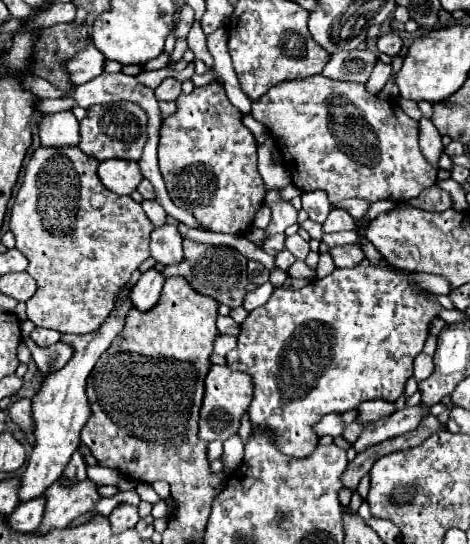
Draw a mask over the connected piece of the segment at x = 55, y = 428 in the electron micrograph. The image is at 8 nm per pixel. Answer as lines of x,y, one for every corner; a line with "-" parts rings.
121,290
113,312
109,314
105,324
97,332
91,332
85,336
71,336
71,334
61,336
63,342
73,346
75,354
61,372
53,372
47,376
43,388
33,398
33,422
35,422
37,444
35,444
35,448
29,456
29,462
25,466
25,472
21,476
21,490
19,490
21,502
39,498
49,488
49,484
57,482
65,470
65,464
71,460
71,454
79,448
81,428
85,426
87,418
91,416
89,400
85,396
87,376
91,374
99,356
109,348
113,338
121,332
121,326
123,326
123,320
125,320
125,314
129,312
129,308
131,308
129,290

